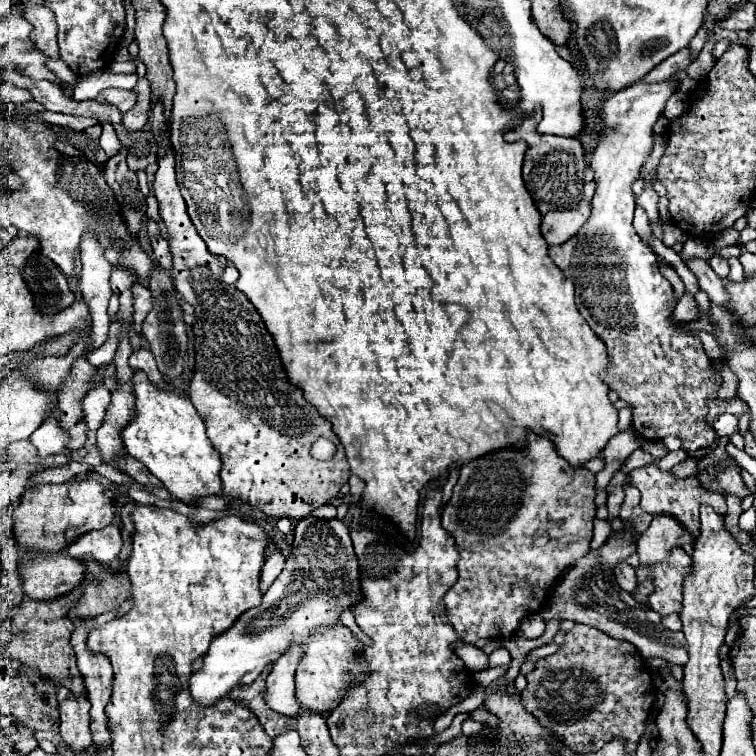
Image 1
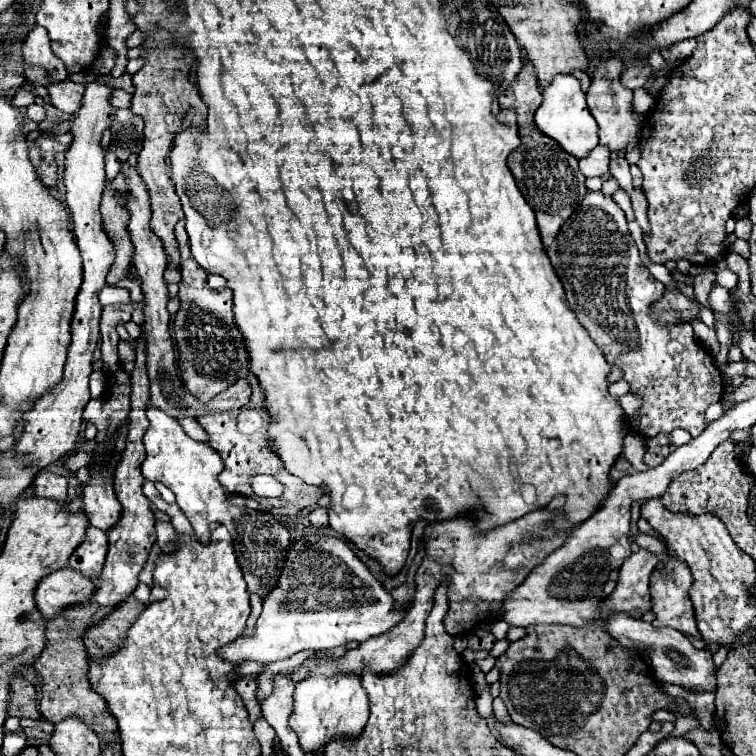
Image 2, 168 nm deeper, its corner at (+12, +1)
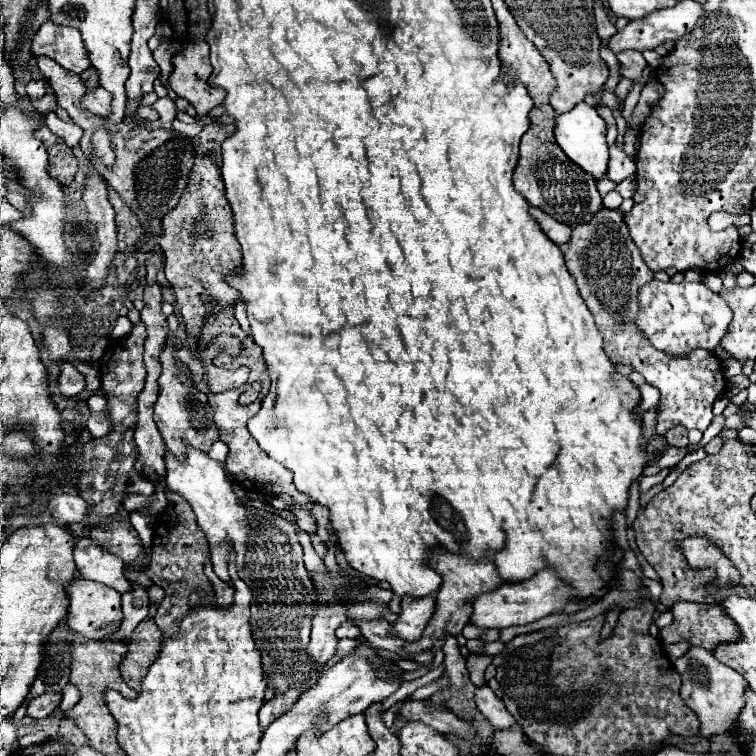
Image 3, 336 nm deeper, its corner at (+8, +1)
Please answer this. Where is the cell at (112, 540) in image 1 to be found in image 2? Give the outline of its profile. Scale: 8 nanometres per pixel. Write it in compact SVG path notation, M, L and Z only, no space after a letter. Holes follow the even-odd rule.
M88 527L86 541L82 541L76 551L72 553L68 565L76 571L80 571L86 577L94 577L104 567L104 553L108 551L108 537L102 529Z

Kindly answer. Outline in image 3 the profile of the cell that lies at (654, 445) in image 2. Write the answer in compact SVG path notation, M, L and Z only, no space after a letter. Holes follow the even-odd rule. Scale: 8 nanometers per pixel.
M672 427L664 437L666 437L666 441L668 441L668 445L672 445L672 447L686 447L688 445L688 429L686 427Z

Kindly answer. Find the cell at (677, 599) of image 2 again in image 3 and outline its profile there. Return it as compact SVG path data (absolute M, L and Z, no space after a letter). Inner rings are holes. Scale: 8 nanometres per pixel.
M680 601L672 607L674 623L660 629L664 643L688 641L690 647L704 647L712 651L720 641L736 641L736 625L728 621L728 615L718 605L686 603Z

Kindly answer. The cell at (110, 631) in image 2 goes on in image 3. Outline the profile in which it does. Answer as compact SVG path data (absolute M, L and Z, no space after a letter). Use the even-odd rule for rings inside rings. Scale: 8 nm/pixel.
M144 619L130 635L128 653L120 665L122 677L134 691L140 693L140 681L144 673L148 673L152 661L156 661L156 653L160 653L162 633L152 619Z

